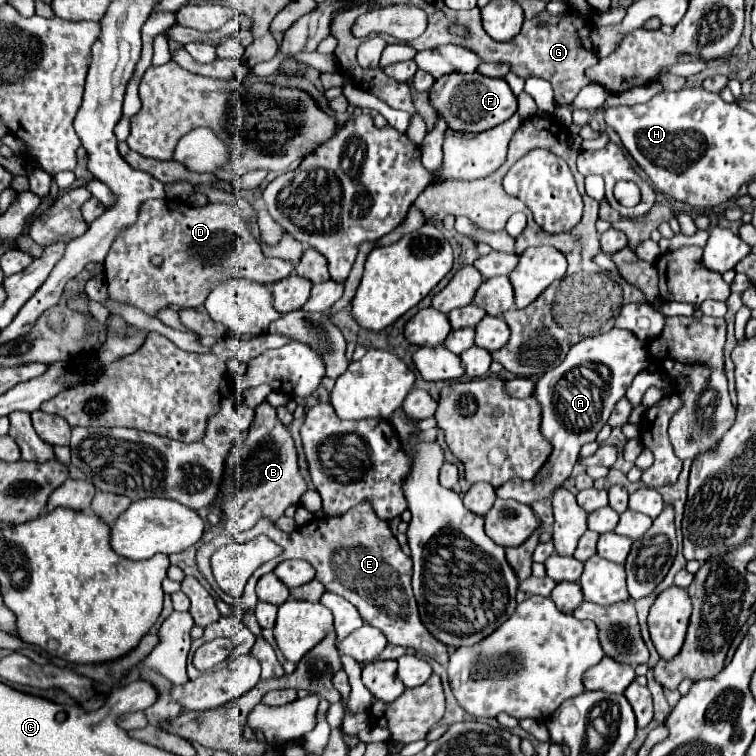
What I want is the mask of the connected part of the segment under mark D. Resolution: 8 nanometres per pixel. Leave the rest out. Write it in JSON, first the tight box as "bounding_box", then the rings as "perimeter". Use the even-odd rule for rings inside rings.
{"bounding_box":[104,198,292,316],"perimeter":[[[170,198],[146,200],[140,206],[138,222],[118,234],[104,260],[110,300],[136,306],[148,316],[156,316],[170,304],[196,308],[204,304],[216,286],[230,278],[274,284],[290,276],[292,270],[292,262],[266,258],[262,254],[260,244],[242,220],[238,208],[224,202],[196,208]],[[154,256],[162,256],[160,266],[152,264]]]}

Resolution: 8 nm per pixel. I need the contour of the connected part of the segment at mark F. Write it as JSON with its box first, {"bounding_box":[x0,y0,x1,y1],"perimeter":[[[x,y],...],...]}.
{"bounding_box":[428,72,518,134],"perimeter":[[[480,72],[446,74],[432,84],[432,88],[428,90],[428,96],[430,96],[432,108],[444,118],[448,128],[456,132],[478,134],[478,132],[490,130],[502,124],[504,120],[508,120],[518,108],[518,100],[504,78],[488,78],[488,76],[482,76]]]}

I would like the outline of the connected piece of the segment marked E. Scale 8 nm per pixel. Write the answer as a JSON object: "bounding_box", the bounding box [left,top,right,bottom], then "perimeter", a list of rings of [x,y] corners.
{"bounding_box":[187,501,448,688],"perimeter":[[[363,501],[362,504],[356,504],[354,508],[350,508],[346,514],[340,514],[340,516],[332,516],[332,518],[314,518],[310,524],[306,526],[300,526],[296,528],[294,532],[284,532],[280,530],[272,520],[268,518],[260,518],[256,522],[256,526],[248,532],[242,532],[242,534],[230,534],[230,532],[222,532],[220,536],[216,536],[212,542],[206,542],[198,548],[198,554],[196,554],[196,562],[198,562],[198,568],[204,572],[206,580],[210,582],[210,586],[214,588],[216,586],[216,578],[212,576],[212,566],[210,566],[210,548],[218,548],[222,544],[228,544],[228,542],[246,542],[246,540],[254,540],[256,536],[260,534],[266,534],[270,540],[274,540],[276,544],[280,544],[284,548],[284,554],[276,560],[270,560],[266,564],[262,564],[248,580],[246,584],[246,590],[244,590],[244,596],[240,600],[236,598],[230,598],[232,604],[236,606],[238,610],[238,616],[224,616],[222,620],[218,622],[212,622],[210,626],[204,628],[204,636],[198,638],[198,640],[192,640],[192,648],[189,650],[187,658],[187,674],[194,680],[198,676],[202,676],[204,672],[212,672],[212,688],[220,688],[222,680],[224,680],[224,674],[222,670],[234,662],[228,660],[216,664],[214,668],[210,670],[198,670],[192,666],[192,656],[196,652],[198,646],[202,646],[204,642],[210,642],[214,638],[220,638],[220,636],[228,636],[232,638],[232,642],[236,644],[236,648],[240,648],[240,654],[246,654],[250,652],[250,648],[254,646],[254,634],[246,628],[246,624],[242,622],[242,614],[246,610],[254,610],[258,598],[256,598],[256,592],[254,592],[254,586],[258,582],[260,576],[272,572],[284,558],[302,558],[306,562],[310,562],[316,570],[316,580],[320,580],[328,590],[340,594],[342,598],[346,598],[350,604],[356,606],[356,610],[360,612],[360,616],[364,618],[364,622],[368,622],[370,626],[376,626],[380,628],[388,642],[390,644],[396,644],[396,646],[404,646],[404,648],[414,648],[416,652],[422,652],[426,654],[428,658],[434,658],[436,662],[440,662],[442,666],[448,664],[448,646],[442,644],[440,640],[436,640],[434,636],[430,636],[430,632],[426,630],[426,626],[422,624],[420,620],[420,614],[418,614],[418,606],[416,606],[416,600],[414,600],[414,592],[412,592],[412,586],[410,586],[410,578],[412,578],[412,560],[410,556],[406,556],[398,544],[398,540],[394,538],[392,530],[390,530],[390,524],[382,518],[378,518],[374,514],[374,508],[369,502]]]}

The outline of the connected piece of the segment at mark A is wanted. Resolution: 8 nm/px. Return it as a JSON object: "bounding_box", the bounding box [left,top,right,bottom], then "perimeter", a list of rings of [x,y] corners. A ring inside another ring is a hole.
{"bounding_box":[496,328,648,504],"perimeter":[[[612,328],[604,334],[584,338],[574,344],[566,360],[554,370],[546,372],[534,384],[534,398],[542,408],[542,436],[552,444],[552,452],[542,466],[542,470],[532,480],[508,480],[496,488],[498,498],[512,498],[522,504],[532,504],[534,500],[550,500],[556,488],[570,476],[576,460],[580,458],[580,448],[588,442],[594,442],[602,426],[606,424],[616,402],[626,394],[628,384],[634,376],[648,366],[648,352],[644,342],[632,336],[626,330]],[[544,484],[550,484],[544,488]]]}

